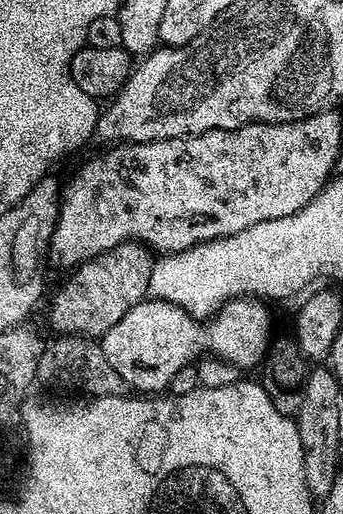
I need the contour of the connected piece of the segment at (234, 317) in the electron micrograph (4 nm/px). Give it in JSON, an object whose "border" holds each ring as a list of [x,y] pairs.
{"border":[[[145,299],[131,307],[114,327],[102,335],[100,344],[108,363],[112,363],[112,371],[116,371],[120,379],[124,379],[127,387],[138,395],[158,395],[169,390],[172,375],[176,375],[180,367],[197,362],[203,355],[213,355],[217,360],[225,361],[227,365],[238,371],[250,369],[253,365],[254,368],[261,366],[272,340],[270,313],[262,305],[265,304],[258,299],[227,301],[215,316],[203,323],[172,303]]]}

